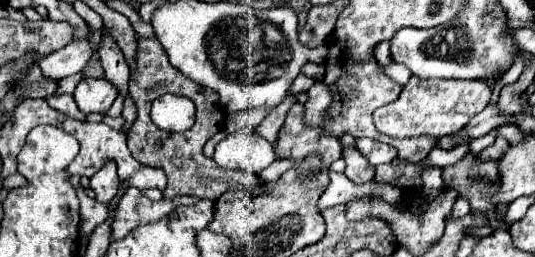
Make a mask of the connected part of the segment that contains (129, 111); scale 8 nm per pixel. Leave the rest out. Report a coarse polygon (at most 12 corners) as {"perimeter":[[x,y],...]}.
{"perimeter":[[125,95],[123,101],[123,131],[131,129],[131,123],[135,123],[135,107],[131,95]]}

